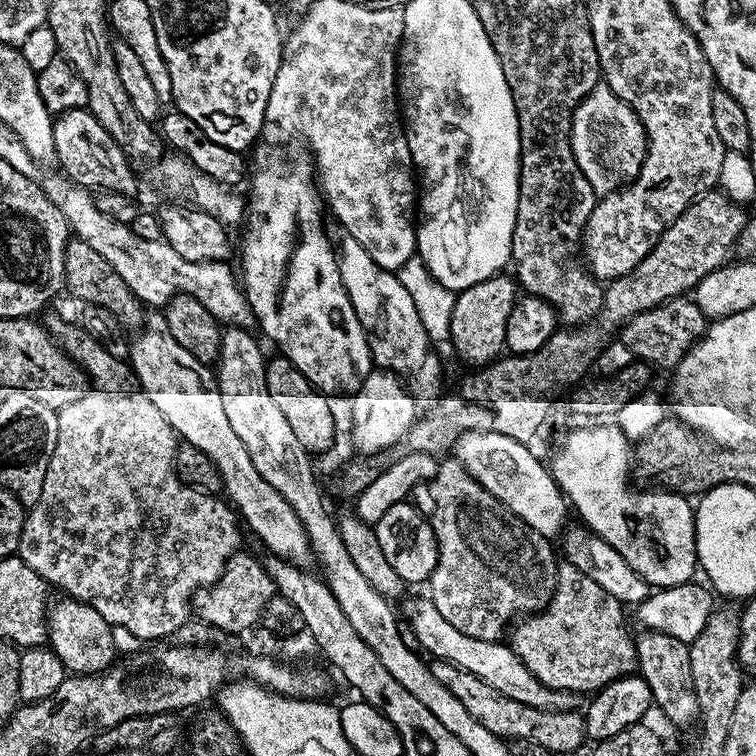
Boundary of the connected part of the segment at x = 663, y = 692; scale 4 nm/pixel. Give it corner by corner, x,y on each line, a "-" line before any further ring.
646,630
637,635
636,658
639,675
651,688
653,705
676,726
686,727
699,715
697,692
691,677
690,654
688,645
680,639
672,638
664,632

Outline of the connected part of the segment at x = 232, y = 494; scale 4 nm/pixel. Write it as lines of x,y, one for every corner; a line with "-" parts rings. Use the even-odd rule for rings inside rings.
156,314
153,320
151,317
137,336
140,337
136,341
133,339
130,344
130,368
134,373
134,380
140,383
139,391
148,396
150,402
158,406
158,410
162,410
166,422
170,422
170,426
183,443
198,446
198,450
202,450
202,454
206,454
206,458
214,462
220,474
223,491
225,493
228,491
227,499
231,507
238,513
239,519
243,521
247,529
249,526
261,542
272,551
271,555
281,560
290,560
301,566
307,565
308,556
310,560
310,545
306,530
298,514
294,514
290,502
286,502
286,498
282,498
282,494
278,494
278,490
274,490
274,486
270,486
270,482
266,482
262,474
254,470
254,462
250,462
250,454
246,454
246,445
242,443
242,438
238,438
238,434
234,434
234,429
226,418
220,385
214,379
213,369
207,364
198,362
198,358
194,358
190,350
182,350
182,346
174,342
174,337
170,334
163,315

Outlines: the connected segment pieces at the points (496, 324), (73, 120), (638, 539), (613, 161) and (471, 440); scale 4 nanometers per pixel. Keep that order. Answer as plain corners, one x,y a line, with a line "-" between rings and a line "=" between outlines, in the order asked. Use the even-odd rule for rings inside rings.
497,274
456,293
454,314
450,318
450,344
456,347
456,352
472,366
487,366
505,351
506,318
510,318
510,310
518,299
518,284
511,275
=
87,108
59,113
53,119
52,130
55,161
60,164
59,171
71,180
73,185
89,190
117,192
131,197
137,195
136,172
132,169
133,161
129,153
121,148
119,142
105,130
102,122
98,122
98,118
94,118
94,114
=
616,472
612,476
616,485
608,488
604,496
600,496
592,504
591,531
602,537
622,558
626,558
629,566
650,586
657,589
673,588
676,584
686,584
693,579
692,571
698,568
696,559
696,518
694,508
685,497
667,490
652,490
656,492
635,492
632,488
623,488
620,483
624,476
=
603,82
597,84
594,90
590,90
590,94
586,94
586,98
582,98
580,105
572,112
570,142
574,150
574,158
578,162
578,170
582,170
586,182
590,182
597,197
609,196
624,185
630,184
642,170
642,162
648,153
648,139
642,122
636,117
631,106
622,102
618,94
614,94
614,90
610,90
=
462,432
456,437
454,456
485,492
498,498
530,530
549,538
559,537
569,523
570,505
545,461
543,464
532,450
514,438
506,438
506,434

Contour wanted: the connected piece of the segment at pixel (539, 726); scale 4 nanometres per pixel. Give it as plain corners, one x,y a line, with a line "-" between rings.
436,660
431,669
434,678
438,678
438,682
442,682
446,690
450,690
450,694
454,694
454,698
458,698
458,702
462,702
462,706
466,706
466,710
474,714
474,718
478,718
478,722
482,722
486,730
490,730
490,734
505,742
529,740
557,754
576,752
586,744
584,717
579,711
551,712
545,708
522,706
522,702
506,698
506,694
494,690
494,686
486,686
482,678
474,678
474,674
449,664
446,660

